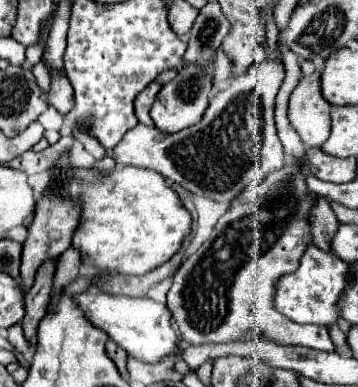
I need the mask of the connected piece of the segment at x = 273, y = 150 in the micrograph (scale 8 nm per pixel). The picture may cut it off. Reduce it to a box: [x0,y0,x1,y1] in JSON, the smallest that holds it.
[111,62,285,202]

